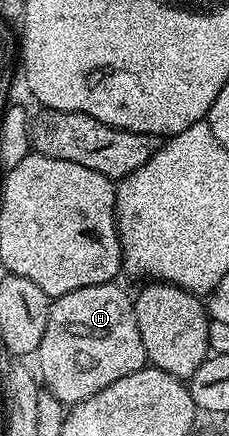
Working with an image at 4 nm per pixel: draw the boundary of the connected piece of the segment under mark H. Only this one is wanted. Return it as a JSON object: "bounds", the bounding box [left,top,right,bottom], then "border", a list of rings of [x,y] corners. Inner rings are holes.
{"bounds":[37,283,148,407],"border":[[[101,283],[93,287],[77,287],[77,291],[54,298],[37,360],[37,373],[45,389],[67,407],[97,395],[97,391],[105,391],[109,383],[117,383],[117,379],[125,379],[125,375],[133,375],[133,371],[144,368],[148,364],[147,352],[145,343],[141,343],[141,331],[137,327],[135,307],[129,293],[127,297],[119,283]]]}

